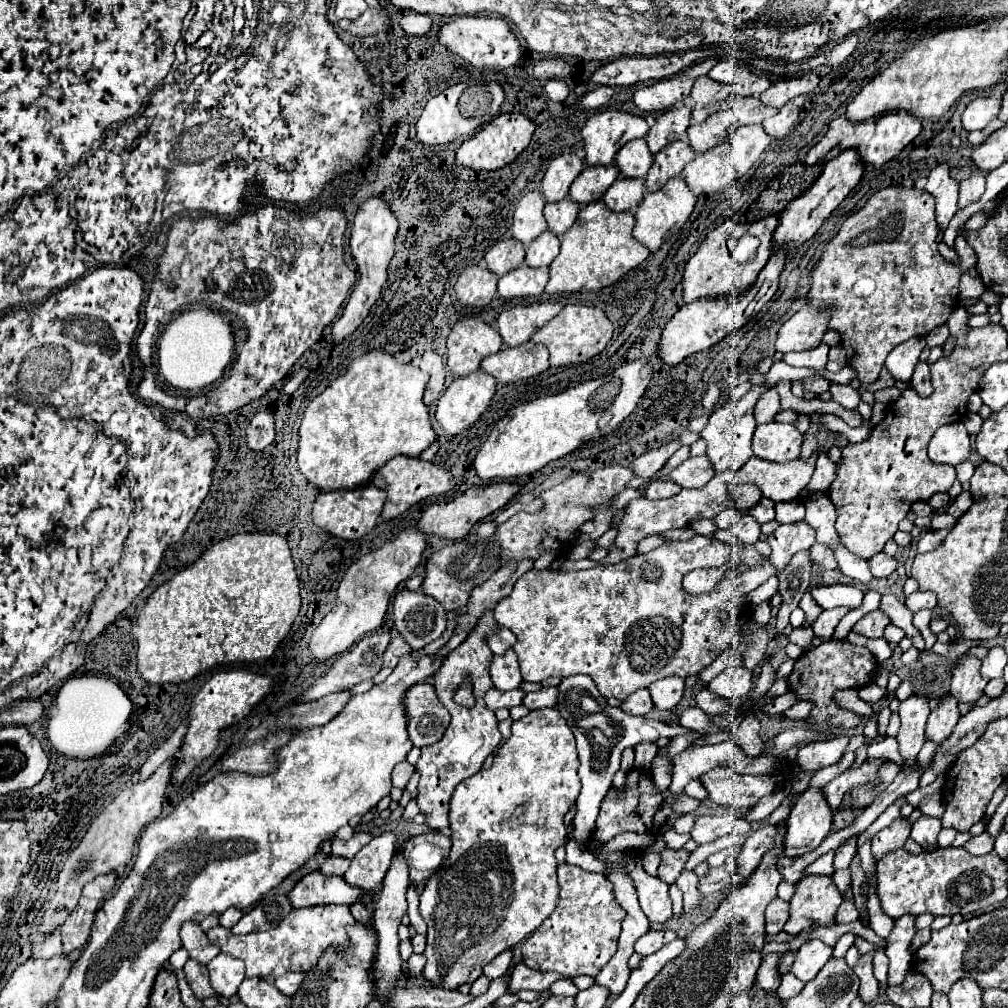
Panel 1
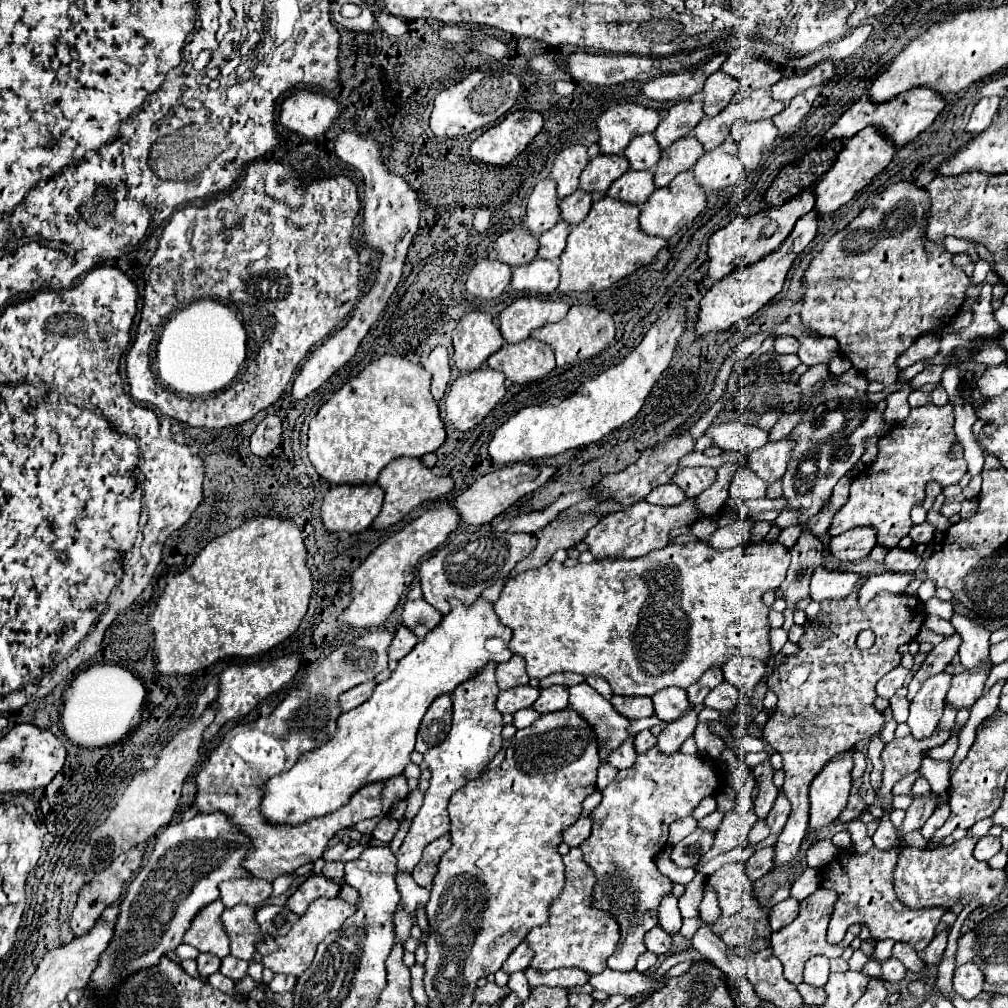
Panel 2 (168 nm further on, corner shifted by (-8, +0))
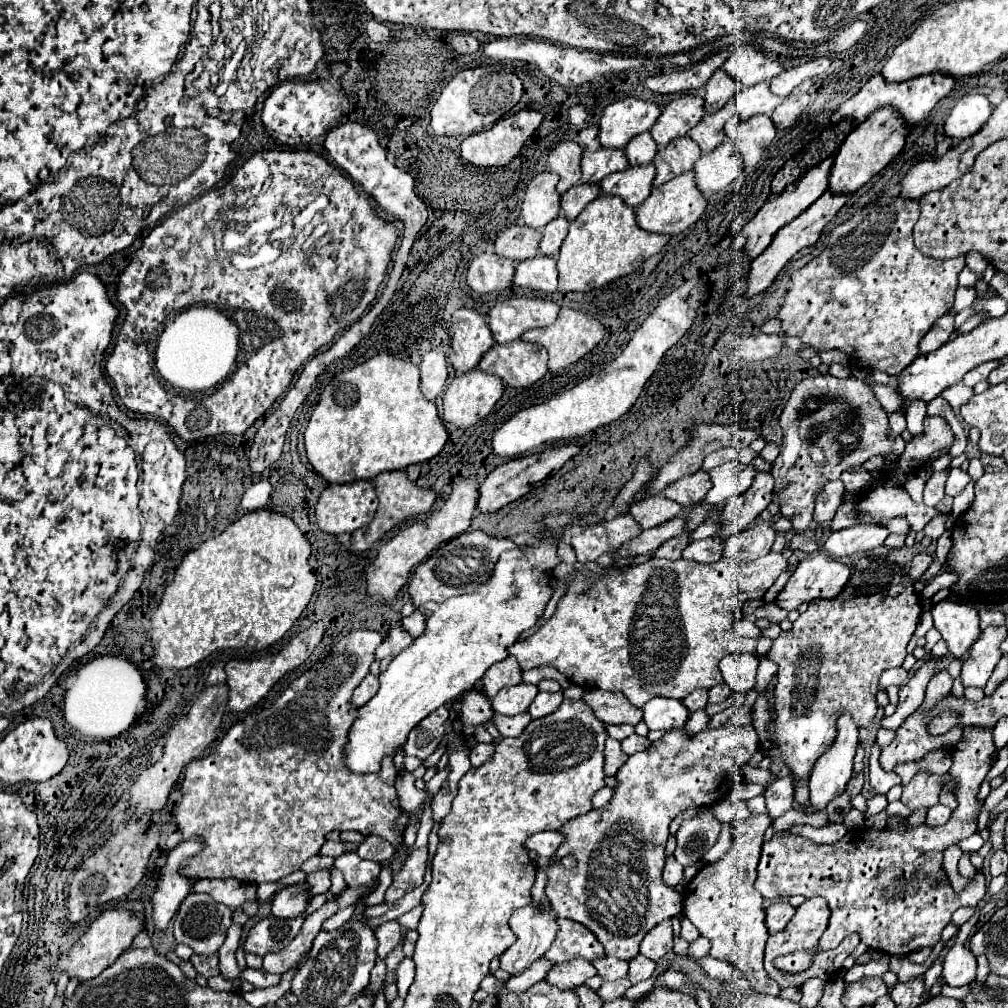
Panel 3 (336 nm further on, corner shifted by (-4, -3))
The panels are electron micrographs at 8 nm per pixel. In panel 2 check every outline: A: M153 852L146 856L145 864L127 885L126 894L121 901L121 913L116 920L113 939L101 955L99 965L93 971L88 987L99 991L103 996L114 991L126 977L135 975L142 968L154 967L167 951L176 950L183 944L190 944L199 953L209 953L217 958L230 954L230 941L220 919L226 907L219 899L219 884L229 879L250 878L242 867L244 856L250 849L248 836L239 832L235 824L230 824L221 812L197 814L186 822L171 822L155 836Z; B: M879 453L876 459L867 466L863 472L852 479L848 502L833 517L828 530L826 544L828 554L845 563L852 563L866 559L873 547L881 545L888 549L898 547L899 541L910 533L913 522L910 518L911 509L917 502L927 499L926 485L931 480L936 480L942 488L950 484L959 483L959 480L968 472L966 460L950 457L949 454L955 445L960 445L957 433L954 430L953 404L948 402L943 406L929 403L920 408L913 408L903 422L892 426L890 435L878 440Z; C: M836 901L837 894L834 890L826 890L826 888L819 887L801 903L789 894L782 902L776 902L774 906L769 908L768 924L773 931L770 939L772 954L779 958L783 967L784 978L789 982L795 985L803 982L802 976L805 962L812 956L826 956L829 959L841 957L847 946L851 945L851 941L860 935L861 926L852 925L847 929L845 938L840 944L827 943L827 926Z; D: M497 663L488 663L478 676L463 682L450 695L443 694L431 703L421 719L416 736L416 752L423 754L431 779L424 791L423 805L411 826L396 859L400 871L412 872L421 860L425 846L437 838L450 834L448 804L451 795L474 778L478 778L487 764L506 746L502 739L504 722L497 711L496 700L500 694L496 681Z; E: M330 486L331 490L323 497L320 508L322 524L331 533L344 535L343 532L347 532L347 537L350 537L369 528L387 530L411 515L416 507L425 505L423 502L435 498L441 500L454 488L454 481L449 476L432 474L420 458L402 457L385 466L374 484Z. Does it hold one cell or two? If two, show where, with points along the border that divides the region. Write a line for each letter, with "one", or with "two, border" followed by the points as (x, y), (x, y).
A: two, border (218, 899), (210, 901), (193, 917), (189, 927), (183, 933), (182, 942)
B: two, border (829, 537), (846, 531), (851, 527), (873, 526), (877, 532), (877, 544)
C: two, border (800, 903), (796, 917), (790, 923), (773, 931)
D: two, border (450, 694), (452, 702), (450, 727), (445, 737), (437, 745), (429, 747), (422, 753)
E: two, border (375, 483), (382, 489), (384, 494), (380, 510), (370, 524), (370, 527)

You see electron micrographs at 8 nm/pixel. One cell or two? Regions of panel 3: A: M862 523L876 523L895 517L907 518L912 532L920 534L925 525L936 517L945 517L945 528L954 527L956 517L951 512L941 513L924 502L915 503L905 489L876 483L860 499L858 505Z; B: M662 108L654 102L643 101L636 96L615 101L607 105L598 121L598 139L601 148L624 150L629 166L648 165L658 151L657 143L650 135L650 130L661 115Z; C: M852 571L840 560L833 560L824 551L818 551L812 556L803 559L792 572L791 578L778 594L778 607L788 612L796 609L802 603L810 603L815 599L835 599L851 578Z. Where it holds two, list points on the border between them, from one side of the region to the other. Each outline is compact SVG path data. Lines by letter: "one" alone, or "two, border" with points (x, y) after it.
A: one
B: two, border (649, 132), (645, 131), (637, 134), (624, 147), (624, 150)
C: one

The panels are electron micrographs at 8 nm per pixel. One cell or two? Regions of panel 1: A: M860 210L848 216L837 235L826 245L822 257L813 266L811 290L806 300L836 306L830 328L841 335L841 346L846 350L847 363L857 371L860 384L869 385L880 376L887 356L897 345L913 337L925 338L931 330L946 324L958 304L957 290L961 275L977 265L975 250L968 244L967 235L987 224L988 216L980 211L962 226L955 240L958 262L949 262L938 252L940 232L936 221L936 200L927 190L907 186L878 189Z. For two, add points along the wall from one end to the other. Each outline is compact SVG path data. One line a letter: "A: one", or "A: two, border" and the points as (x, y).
A: one

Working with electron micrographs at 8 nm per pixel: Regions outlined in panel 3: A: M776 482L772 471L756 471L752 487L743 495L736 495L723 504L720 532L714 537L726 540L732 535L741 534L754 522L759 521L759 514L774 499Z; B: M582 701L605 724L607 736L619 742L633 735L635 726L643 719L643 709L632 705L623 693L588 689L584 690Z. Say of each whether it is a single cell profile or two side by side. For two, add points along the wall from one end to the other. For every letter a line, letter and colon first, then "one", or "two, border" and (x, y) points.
A: one
B: two, border (605, 725), (607, 723), (628, 723), (634, 726)

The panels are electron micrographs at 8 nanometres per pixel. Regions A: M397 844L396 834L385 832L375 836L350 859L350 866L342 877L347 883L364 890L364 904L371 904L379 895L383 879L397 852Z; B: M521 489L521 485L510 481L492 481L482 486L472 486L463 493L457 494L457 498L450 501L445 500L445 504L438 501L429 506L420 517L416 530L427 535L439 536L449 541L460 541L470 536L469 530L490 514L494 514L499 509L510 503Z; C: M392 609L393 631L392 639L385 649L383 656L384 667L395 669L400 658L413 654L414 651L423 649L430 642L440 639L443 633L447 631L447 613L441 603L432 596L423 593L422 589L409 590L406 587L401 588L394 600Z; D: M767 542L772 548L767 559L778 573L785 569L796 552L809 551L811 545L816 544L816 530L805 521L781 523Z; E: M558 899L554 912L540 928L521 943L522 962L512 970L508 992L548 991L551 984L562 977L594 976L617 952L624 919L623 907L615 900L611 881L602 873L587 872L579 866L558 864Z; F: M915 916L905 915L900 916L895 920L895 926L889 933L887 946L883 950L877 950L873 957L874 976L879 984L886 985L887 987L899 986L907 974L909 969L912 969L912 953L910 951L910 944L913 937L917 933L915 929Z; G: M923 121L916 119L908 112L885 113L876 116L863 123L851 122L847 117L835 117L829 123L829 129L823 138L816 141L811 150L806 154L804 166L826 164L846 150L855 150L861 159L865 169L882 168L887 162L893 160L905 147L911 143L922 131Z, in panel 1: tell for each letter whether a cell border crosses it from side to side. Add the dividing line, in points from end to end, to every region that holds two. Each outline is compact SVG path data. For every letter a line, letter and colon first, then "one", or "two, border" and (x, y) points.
A: one
B: one
C: two, border (394, 631), (399, 634), (413, 651)
D: one
E: two, border (521, 962), (532, 969), (556, 971), (561, 977)
F: two, border (884, 951), (889, 961), (886, 984)
G: one

